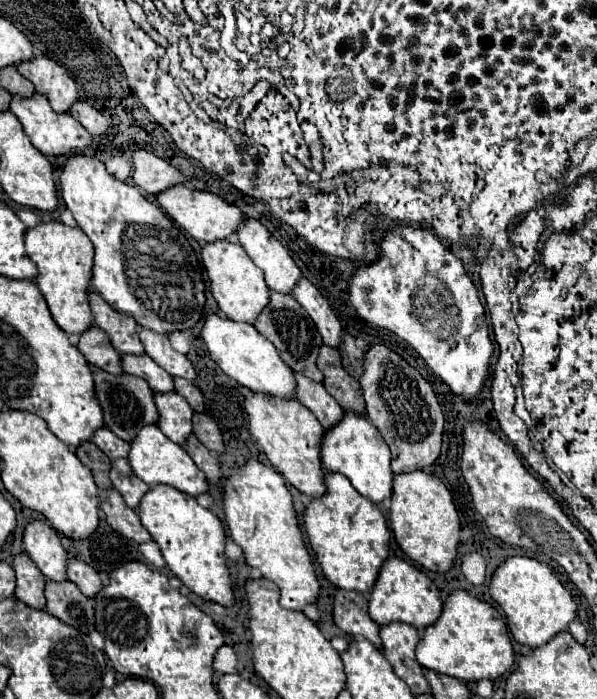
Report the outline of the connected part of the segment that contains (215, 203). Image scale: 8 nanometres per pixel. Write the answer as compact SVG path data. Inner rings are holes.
M177 185L167 191L161 191L161 195L157 195L157 203L185 233L189 233L199 243L209 243L209 241L217 241L217 239L231 239L237 229L237 223L241 221L241 211L235 205L227 203L225 199L221 199L215 193L187 189L185 185Z

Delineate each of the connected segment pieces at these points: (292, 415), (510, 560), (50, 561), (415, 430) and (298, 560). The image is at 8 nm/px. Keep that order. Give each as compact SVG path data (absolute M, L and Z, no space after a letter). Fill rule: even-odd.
M253 391L245 395L243 407L247 413L249 433L263 447L271 465L301 493L309 497L323 495L325 485L319 445L325 429L321 427L317 417L313 417L313 413L305 405L297 403L297 399L277 399L275 395L257 395Z
M507 557L493 573L489 581L489 595L503 609L507 627L515 641L529 647L547 643L555 633L565 631L567 623L575 619L573 595L561 585L553 571L531 557Z
M33 519L25 525L23 531L23 543L25 553L33 559L33 563L39 567L39 571L53 581L65 581L65 561L67 551L63 549L59 535L39 519Z
M371 345L363 357L363 373L359 385L365 393L365 407L369 421L379 429L391 447L391 467L395 473L427 469L435 463L441 451L443 413L441 405L423 375L409 367L395 351L385 345Z
M247 459L241 467L235 465L231 471L233 473L229 473L229 477L223 479L223 489L221 489L221 501L223 501L229 537L243 549L247 565L259 569L265 579L277 583L277 587L281 589L281 599L279 599L281 607L303 611L307 603L313 603L317 599L319 581L317 581L311 557L303 545L303 533L297 523L291 493L285 487L285 479L273 467L267 467L255 459Z

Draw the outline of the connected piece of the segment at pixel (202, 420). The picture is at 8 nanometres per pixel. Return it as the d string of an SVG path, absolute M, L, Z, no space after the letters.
M195 413L193 415L193 433L195 437L211 451L221 453L223 451L223 437L217 427L217 423L207 413Z

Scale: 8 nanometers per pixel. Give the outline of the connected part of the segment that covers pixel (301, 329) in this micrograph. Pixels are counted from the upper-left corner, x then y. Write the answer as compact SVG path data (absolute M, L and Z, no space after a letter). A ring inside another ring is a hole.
M271 291L269 303L265 305L265 311L261 311L261 317L257 317L255 329L275 345L275 349L279 351L279 357L293 371L299 371L313 381L323 381L323 375L315 365L317 351L319 351L319 345L321 345L321 335L319 335L315 323L305 313L305 309L291 295L281 295L277 291Z

